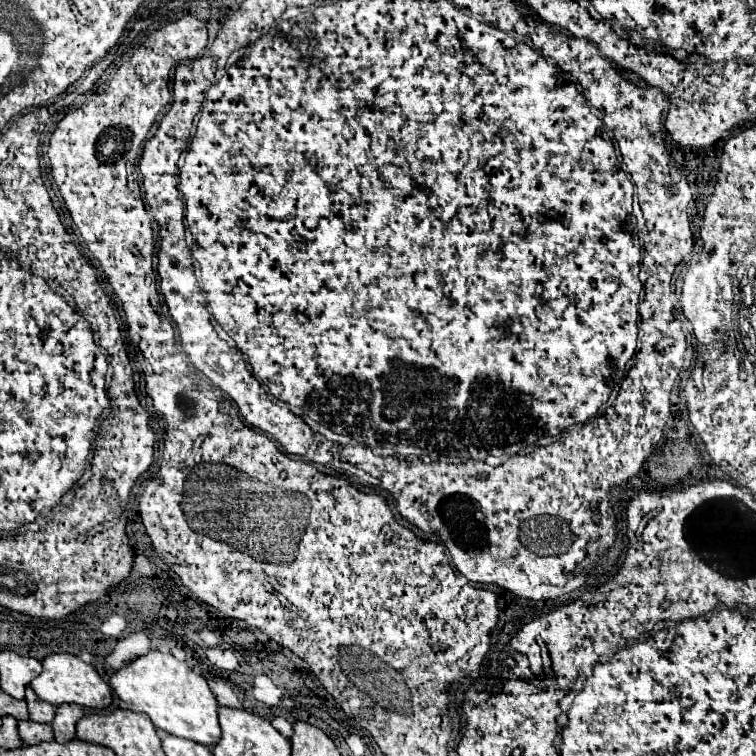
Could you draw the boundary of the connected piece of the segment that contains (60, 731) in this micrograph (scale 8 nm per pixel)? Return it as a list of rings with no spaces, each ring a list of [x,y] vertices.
[[[63,703],[55,711],[55,719],[51,721],[51,727],[55,731],[57,743],[67,743],[75,737],[75,723],[83,717],[83,709],[75,703]]]

